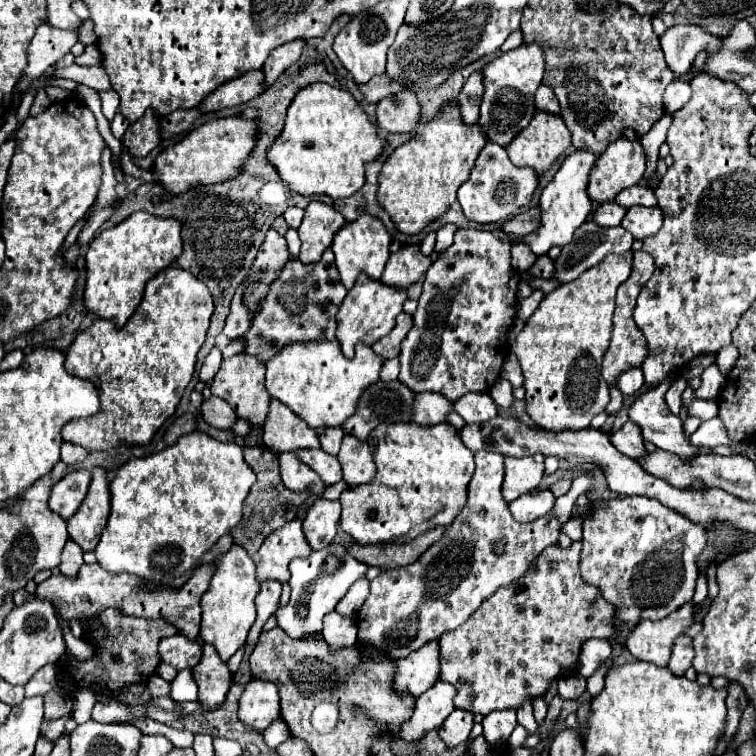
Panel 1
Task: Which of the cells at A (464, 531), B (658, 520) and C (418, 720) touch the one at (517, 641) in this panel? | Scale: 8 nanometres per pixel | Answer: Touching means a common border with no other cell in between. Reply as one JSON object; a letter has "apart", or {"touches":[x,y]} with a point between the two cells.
{"A":{"touches":[497,590]},"B":{"touches":[596,586]},"C":{"touches":[452,686]}}

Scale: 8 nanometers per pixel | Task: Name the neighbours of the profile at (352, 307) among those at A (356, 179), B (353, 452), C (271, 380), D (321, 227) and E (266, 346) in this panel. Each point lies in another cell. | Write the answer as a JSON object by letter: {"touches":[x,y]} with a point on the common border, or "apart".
{"A":"apart","B":"apart","C":{"touches":[355,348]},"D":"apart","E":{"touches":[336,314]}}

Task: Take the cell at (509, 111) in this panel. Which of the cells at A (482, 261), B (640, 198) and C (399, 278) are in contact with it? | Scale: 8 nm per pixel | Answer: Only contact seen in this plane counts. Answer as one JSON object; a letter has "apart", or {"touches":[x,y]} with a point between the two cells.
{"A":"apart","B":"apart","C":"apart"}

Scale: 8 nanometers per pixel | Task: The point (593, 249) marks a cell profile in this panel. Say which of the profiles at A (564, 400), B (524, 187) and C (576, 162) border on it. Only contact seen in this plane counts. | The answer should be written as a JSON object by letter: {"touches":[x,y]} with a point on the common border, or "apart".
{"A":{"touches":[595,264]},"B":"apart","C":{"touches":[574,232]}}

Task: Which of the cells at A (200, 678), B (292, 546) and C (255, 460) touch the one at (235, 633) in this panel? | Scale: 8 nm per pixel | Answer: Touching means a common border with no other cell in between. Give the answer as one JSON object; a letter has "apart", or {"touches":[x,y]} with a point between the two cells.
{"A":{"touches":[216,652]},"B":{"touches":[255,570]},"C":{"touches":[244,549]}}

